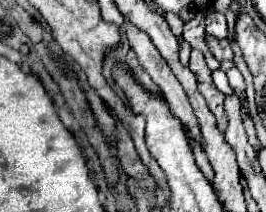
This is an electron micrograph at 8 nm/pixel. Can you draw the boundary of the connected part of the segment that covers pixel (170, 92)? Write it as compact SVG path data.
M125 23L125 27L127 27L129 45L131 45L131 49L135 49L141 65L147 69L151 79L157 83L157 87L163 93L163 97L167 99L171 111L183 121L183 125L189 129L193 139L203 147L199 121L195 119L195 111L187 99L187 93L183 91L181 83L175 79L173 71L167 67L167 63L163 61L163 57L159 55L159 51L151 43L151 39L143 31L133 27L131 23Z

